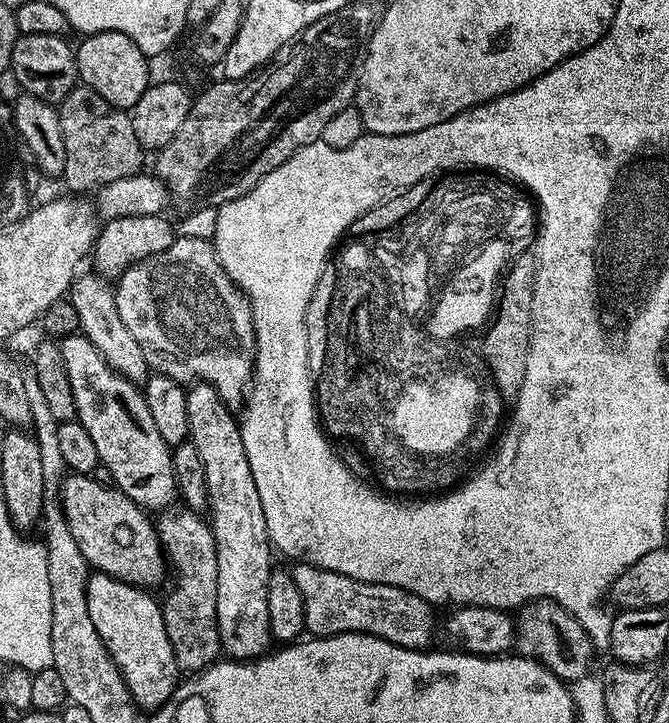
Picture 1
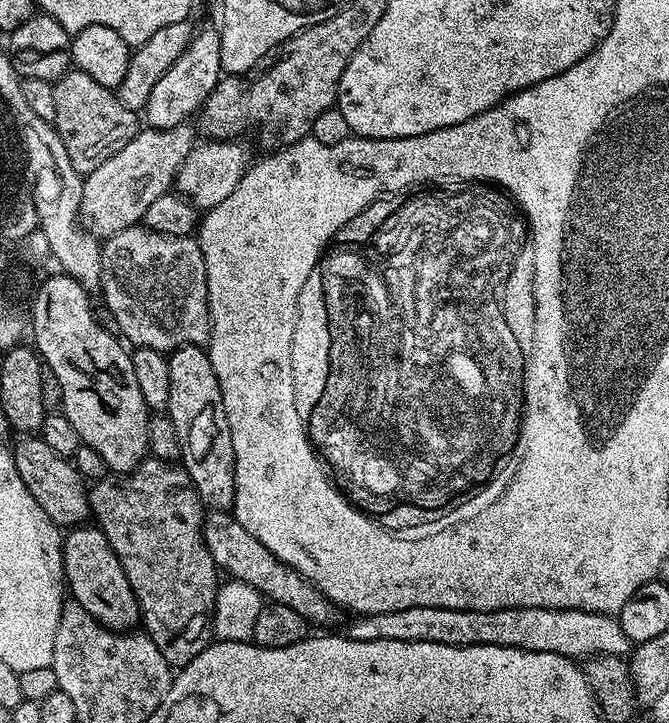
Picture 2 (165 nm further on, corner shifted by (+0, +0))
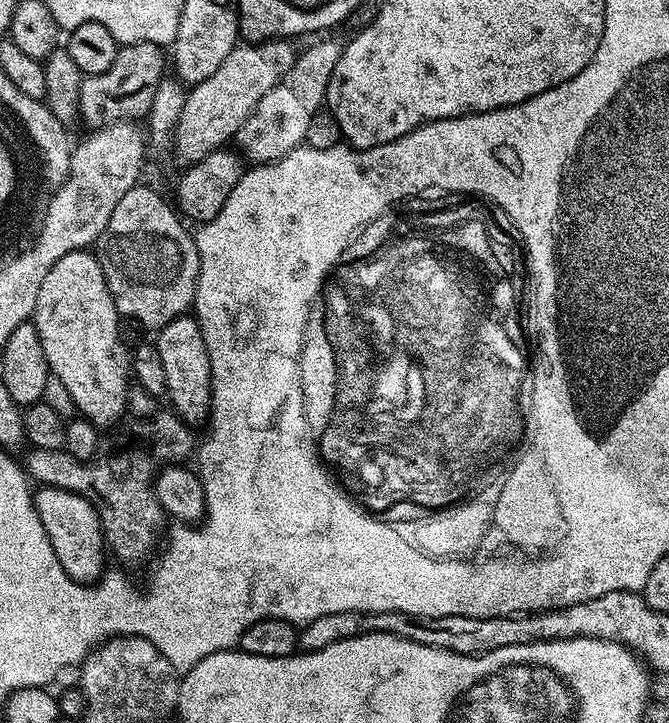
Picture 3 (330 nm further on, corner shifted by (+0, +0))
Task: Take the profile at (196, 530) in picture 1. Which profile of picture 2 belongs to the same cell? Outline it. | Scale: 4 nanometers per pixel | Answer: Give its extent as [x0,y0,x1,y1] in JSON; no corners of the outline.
[87,458,222,670]

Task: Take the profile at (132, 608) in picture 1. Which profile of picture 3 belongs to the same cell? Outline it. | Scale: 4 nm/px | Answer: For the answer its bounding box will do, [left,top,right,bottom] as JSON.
[34,487,106,584]

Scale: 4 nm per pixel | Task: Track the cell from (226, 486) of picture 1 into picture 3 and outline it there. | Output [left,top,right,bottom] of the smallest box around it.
[154,314,212,426]

